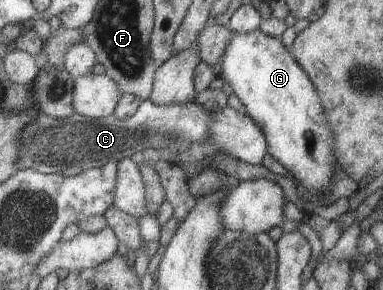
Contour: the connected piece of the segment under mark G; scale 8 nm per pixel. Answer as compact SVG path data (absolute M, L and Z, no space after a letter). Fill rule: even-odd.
M258 29L248 34L233 33L216 70L262 130L268 154L310 194L326 192L332 168L337 165L332 154L332 128L326 122L318 92L280 39L266 36Z

